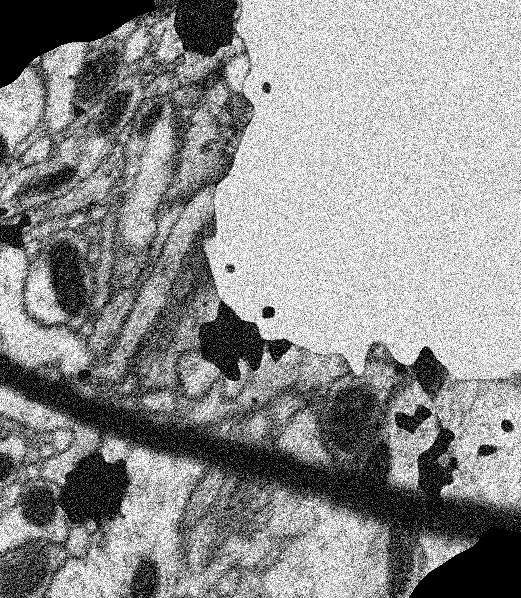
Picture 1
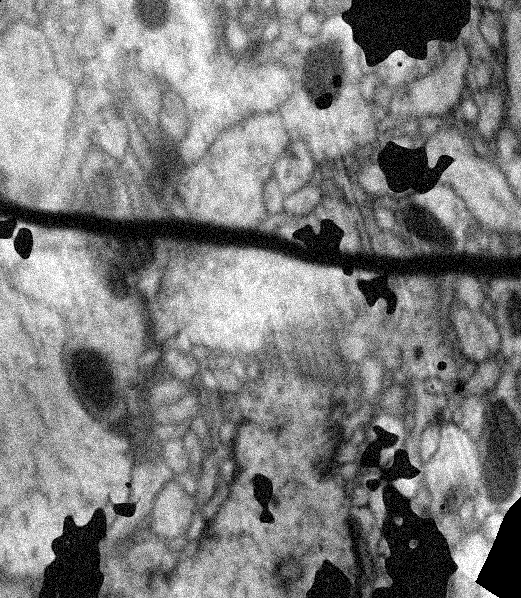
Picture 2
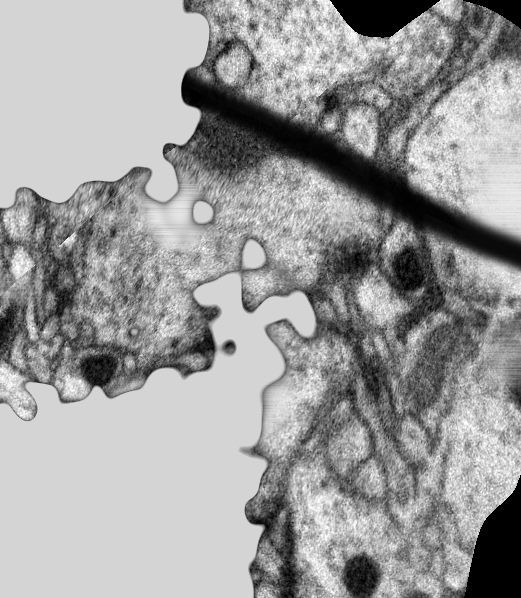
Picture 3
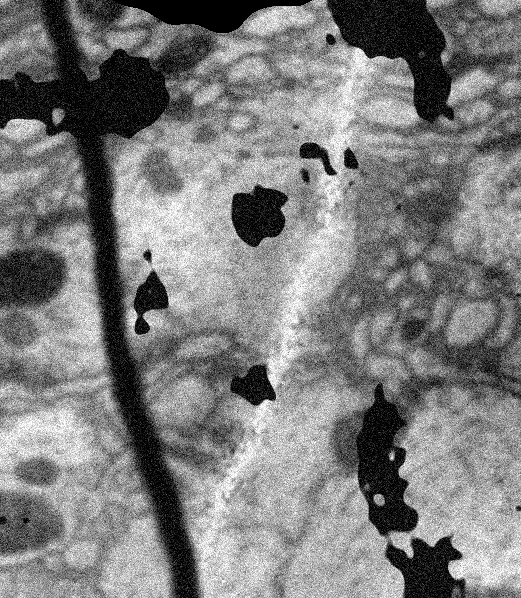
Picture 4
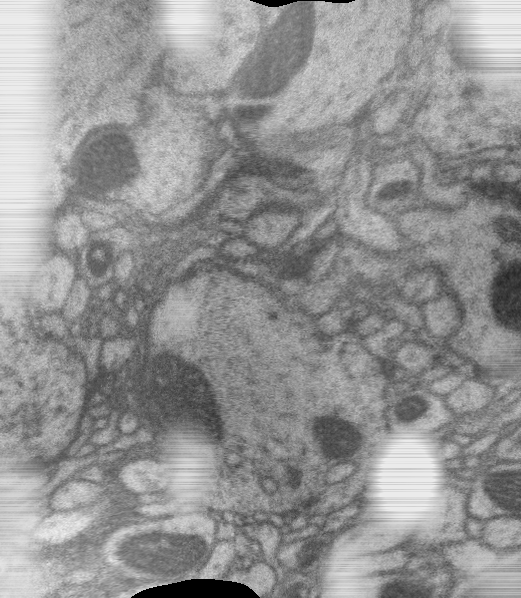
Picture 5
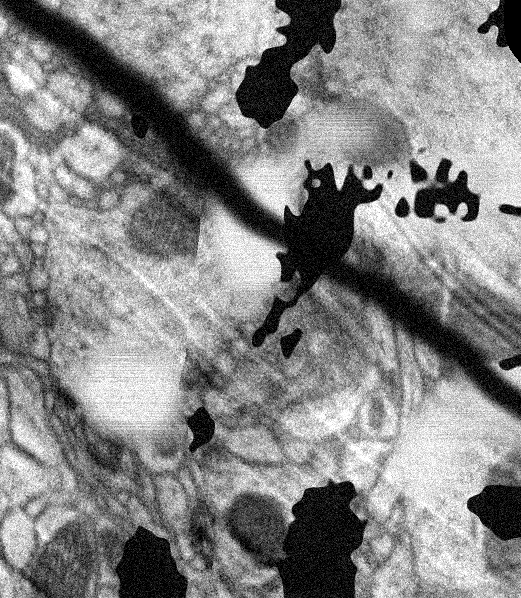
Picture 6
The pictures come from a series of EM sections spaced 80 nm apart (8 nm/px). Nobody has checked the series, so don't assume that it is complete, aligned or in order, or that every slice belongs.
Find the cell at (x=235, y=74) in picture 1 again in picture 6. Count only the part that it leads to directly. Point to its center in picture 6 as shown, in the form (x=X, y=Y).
(x=88, y=149)

